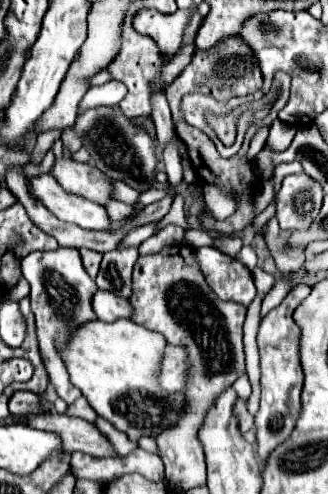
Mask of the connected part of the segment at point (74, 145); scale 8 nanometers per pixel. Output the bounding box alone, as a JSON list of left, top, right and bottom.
[61,125,82,153]

